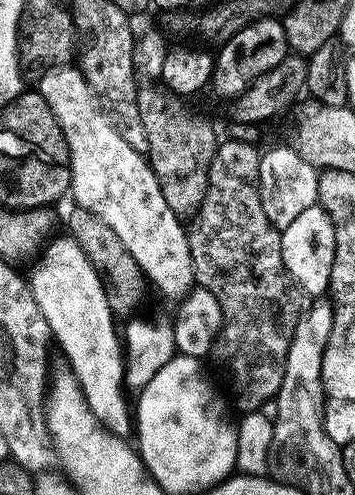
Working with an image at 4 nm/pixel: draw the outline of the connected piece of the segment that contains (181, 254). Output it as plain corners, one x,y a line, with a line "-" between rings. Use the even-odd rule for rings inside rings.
70,63
55,65
39,77
42,78
36,85
37,92
42,93
48,107
52,107
52,113
68,139
69,192
78,200
75,201
77,208
100,215
100,219
116,231
120,243
128,247
128,255
136,259
145,278
150,279
164,296
183,298
196,285
188,229
178,222
181,221
179,214
168,207
158,173
143,154
137,153
122,138
111,114
82,76
81,68

